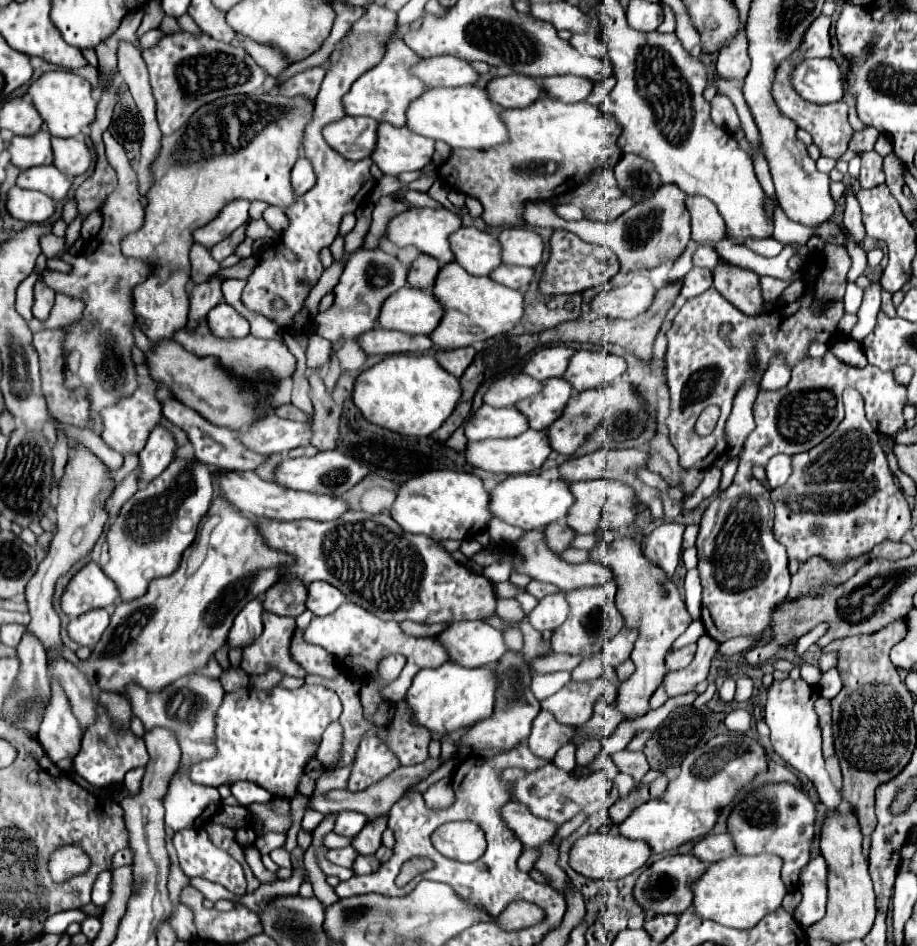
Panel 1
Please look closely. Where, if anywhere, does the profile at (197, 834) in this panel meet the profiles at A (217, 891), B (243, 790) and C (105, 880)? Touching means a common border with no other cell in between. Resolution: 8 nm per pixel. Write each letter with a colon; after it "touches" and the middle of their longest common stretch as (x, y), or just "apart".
A: touches (215, 882)
B: apart
C: apart

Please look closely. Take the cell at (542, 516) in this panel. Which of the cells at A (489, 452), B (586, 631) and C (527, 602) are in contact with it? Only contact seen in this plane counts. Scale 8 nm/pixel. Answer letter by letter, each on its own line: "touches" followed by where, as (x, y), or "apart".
A: touches (529, 472)
B: apart
C: apart

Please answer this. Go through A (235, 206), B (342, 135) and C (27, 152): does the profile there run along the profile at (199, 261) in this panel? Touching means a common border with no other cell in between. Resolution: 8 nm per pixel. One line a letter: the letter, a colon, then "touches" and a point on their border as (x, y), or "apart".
A: touches (202, 244)
B: apart
C: apart

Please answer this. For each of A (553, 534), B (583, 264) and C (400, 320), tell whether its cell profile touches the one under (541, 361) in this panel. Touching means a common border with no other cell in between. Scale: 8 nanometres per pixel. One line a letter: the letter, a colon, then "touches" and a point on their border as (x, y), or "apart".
A: apart
B: apart
C: apart

